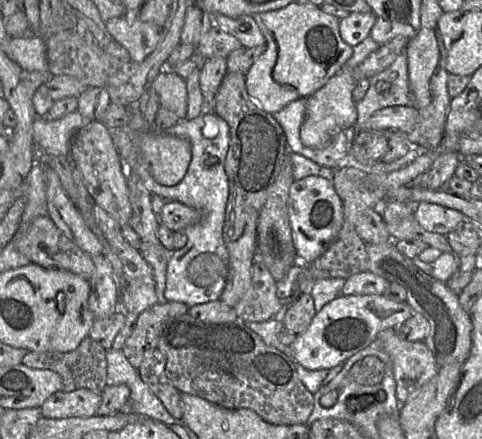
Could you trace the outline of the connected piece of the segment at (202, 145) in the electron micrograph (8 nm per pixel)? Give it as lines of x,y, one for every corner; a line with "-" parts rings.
214,111
201,113
193,119
179,119
175,125
165,130
165,133
178,138
186,139
191,143
192,158
185,177
176,185
166,186
158,183
150,172
139,146
133,143
131,131
127,129
109,128
114,145
125,166
132,168
142,179
146,188
154,195
166,201
180,202
194,208
201,213
201,218
195,224
187,226
183,231
187,237
186,245
169,254
166,271
166,282
163,299
166,302
181,302
188,307
218,300
227,283
229,274
229,256
223,239
223,225
226,204
229,194
228,179
225,172
225,158
229,147
229,125

